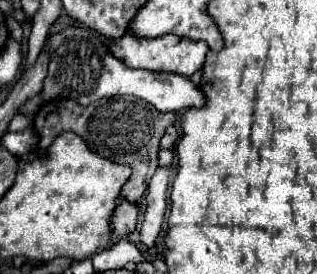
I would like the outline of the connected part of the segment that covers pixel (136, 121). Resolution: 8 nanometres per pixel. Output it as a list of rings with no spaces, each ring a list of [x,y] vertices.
[[[111,97],[91,103],[89,107],[79,107],[79,103],[69,99],[49,101],[35,115],[35,131],[39,133],[39,147],[47,149],[55,137],[63,131],[77,133],[91,151],[119,165],[131,167],[131,177],[121,189],[121,197],[139,205],[143,199],[147,185],[157,169],[157,153],[159,141],[169,125],[173,125],[175,113],[161,113],[153,105],[137,99],[137,97]]]

